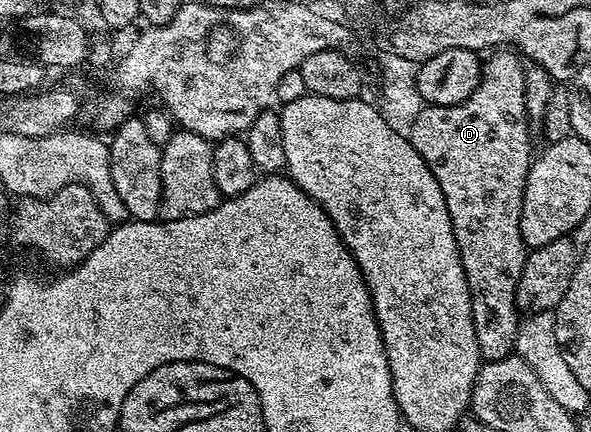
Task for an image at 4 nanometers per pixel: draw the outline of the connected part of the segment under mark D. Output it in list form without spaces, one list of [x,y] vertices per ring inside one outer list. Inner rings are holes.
[[[507,49],[496,50],[488,59],[475,92],[452,107],[424,106],[411,125],[409,138],[441,185],[469,281],[479,354],[492,363],[514,352],[521,322],[515,294],[529,248],[519,230],[533,152],[527,132],[524,64]]]

